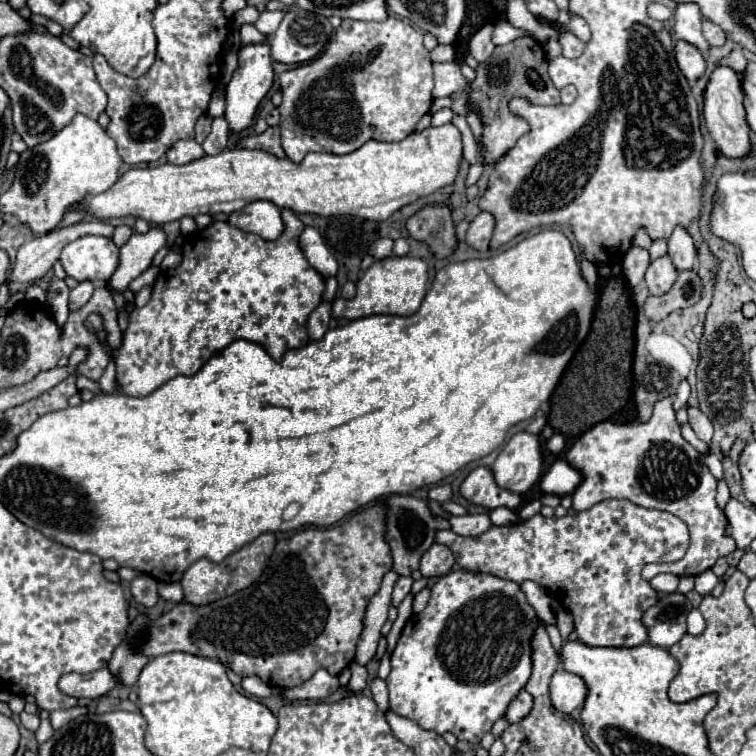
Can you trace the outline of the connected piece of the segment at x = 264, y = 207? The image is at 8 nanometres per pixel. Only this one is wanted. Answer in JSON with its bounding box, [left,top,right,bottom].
[229,200,285,240]

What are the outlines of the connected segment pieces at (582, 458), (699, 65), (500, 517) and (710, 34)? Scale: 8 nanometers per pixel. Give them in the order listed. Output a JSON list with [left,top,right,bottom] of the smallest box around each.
[[565,398,735,580],[675,40,707,82],[489,508,517,526],[703,20,727,46]]

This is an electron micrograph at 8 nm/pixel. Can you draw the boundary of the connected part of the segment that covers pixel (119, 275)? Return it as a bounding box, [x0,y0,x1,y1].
[107,226,167,292]

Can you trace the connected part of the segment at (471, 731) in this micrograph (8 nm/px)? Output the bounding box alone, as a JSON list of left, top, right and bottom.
[385,570,545,744]

